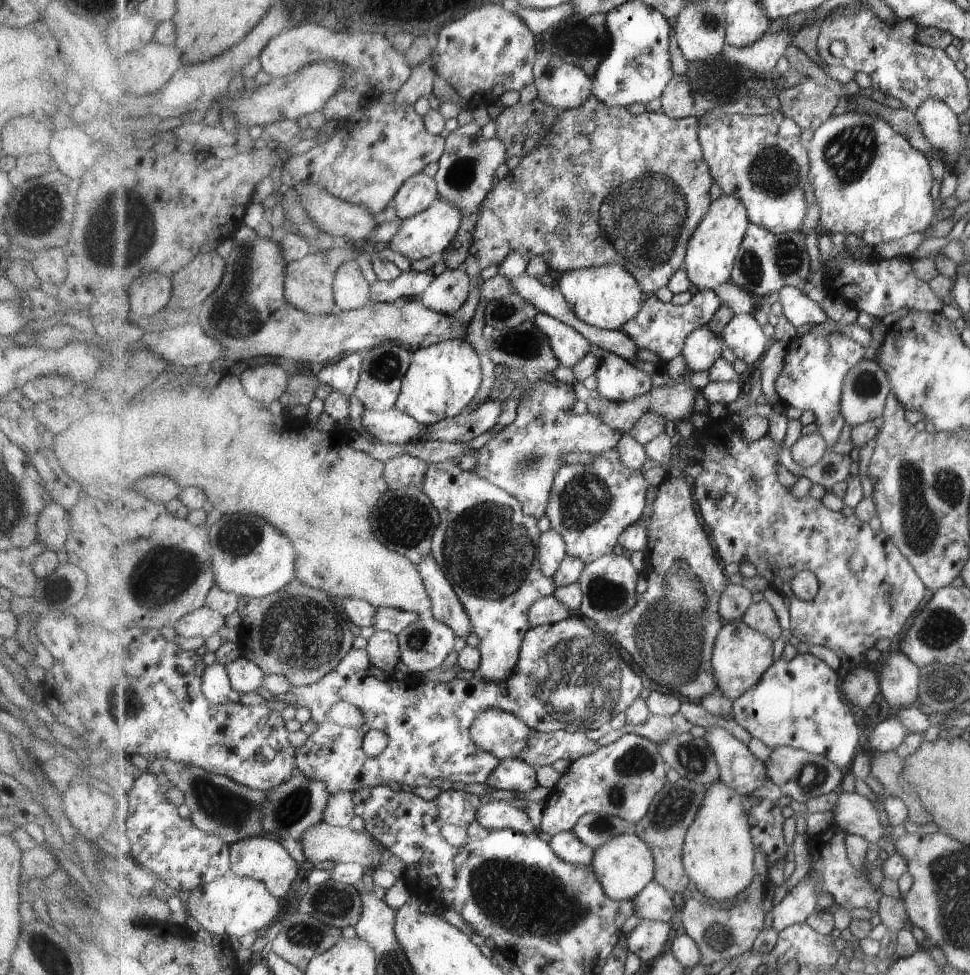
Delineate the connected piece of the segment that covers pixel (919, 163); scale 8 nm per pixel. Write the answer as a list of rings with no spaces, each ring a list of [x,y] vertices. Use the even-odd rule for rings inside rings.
[[[849,108],[847,113],[829,117],[807,143],[810,156],[809,180],[819,204],[818,230],[855,234],[874,248],[878,244],[894,241],[932,226],[935,220],[935,202],[931,196],[933,170],[925,153],[919,152],[908,138],[892,127],[883,117]]]

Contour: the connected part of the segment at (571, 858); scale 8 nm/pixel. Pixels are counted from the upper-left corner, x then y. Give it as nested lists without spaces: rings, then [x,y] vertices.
[[[563,831],[552,836],[549,844],[565,862],[582,865],[591,865],[593,862],[596,848],[581,842],[573,831]]]

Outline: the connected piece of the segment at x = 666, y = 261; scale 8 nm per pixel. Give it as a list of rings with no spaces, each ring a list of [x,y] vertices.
[[[596,96],[589,98],[579,108],[562,111],[552,124],[547,136],[544,136],[544,139],[541,139],[540,143],[528,156],[525,155],[514,169],[510,169],[505,177],[497,181],[493,190],[488,194],[489,197],[480,207],[477,226],[472,232],[470,254],[476,258],[481,269],[487,268],[489,264],[499,267],[507,257],[511,256],[513,251],[527,256],[529,260],[534,256],[542,256],[550,268],[561,276],[577,269],[610,264],[621,265],[634,274],[647,296],[654,295],[659,288],[667,287],[673,275],[684,268],[689,239],[708,215],[712,206],[711,186],[713,186],[714,178],[704,157],[704,150],[698,135],[699,127],[698,115],[684,119],[674,119],[661,111],[644,111],[640,115],[635,115],[625,107],[609,106]]]

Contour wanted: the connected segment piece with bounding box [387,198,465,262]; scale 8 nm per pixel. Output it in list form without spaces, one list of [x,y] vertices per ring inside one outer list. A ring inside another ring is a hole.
[[[438,198],[425,212],[402,221],[398,231],[387,242],[387,248],[393,249],[399,256],[407,258],[409,262],[431,258],[433,254],[438,257],[439,253],[443,252],[457,236],[457,230],[461,228],[464,215],[456,205]]]

